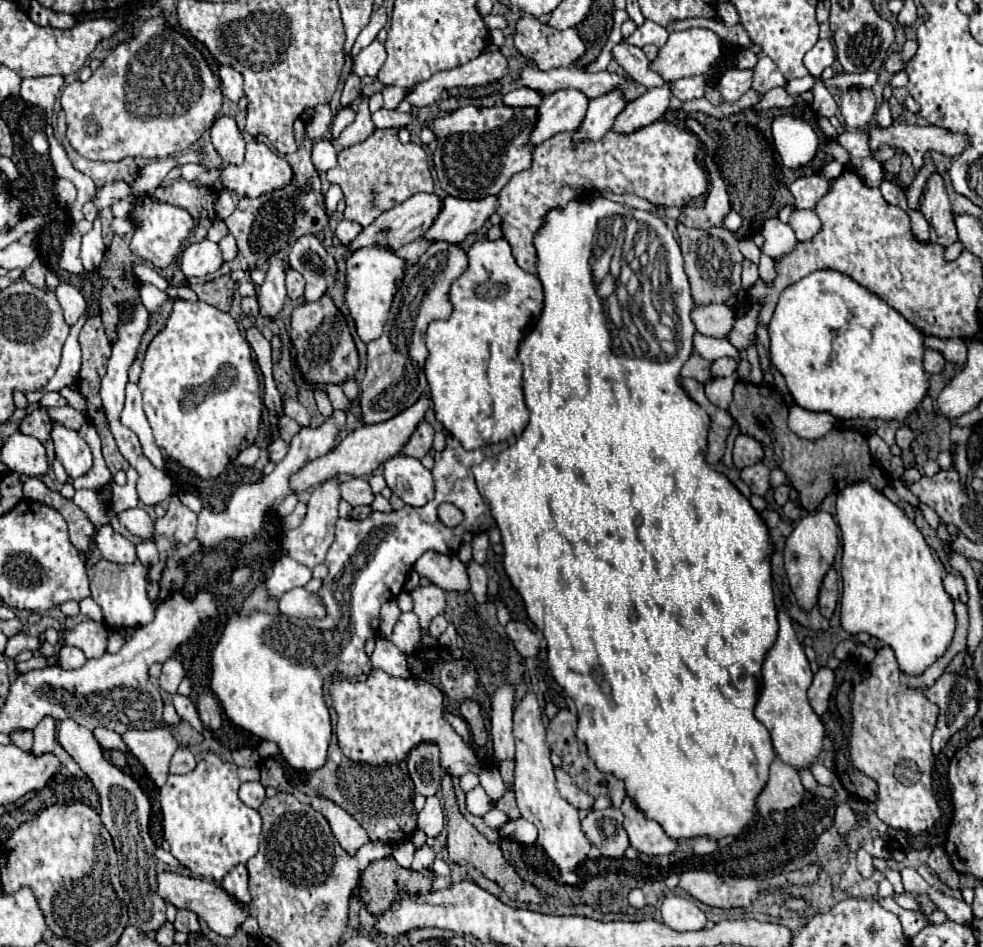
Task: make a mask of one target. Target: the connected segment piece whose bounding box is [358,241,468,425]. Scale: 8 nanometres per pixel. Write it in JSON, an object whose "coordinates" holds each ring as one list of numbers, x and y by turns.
{"coordinates":[[436,241,416,265,412,265,396,293,384,333,380,339,368,343,368,365,362,379,360,391,360,415,364,423,382,423,392,419,396,413,408,409,418,401,422,391,428,389,424,375,424,363,428,357,428,347,424,343,426,327,430,321,448,319,452,313,452,303,448,299,450,285,466,271,468,255,458,243]]}

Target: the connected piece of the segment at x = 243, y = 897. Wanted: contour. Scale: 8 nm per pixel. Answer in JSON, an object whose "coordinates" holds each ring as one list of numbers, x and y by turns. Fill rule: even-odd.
{"coordinates":[[236,865,224,879,222,879,222,889,236,899,242,905,250,905,250,893,248,893,248,873,244,865]]}

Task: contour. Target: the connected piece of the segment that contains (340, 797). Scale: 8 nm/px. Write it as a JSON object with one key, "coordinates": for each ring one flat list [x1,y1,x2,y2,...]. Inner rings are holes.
{"coordinates":[[332,737,326,765,314,773,310,773,304,783,306,795,320,795,334,801,338,807,348,811,370,835,372,841,382,843,404,843,412,837,416,829,416,811,412,805,414,785,408,775,406,761,392,765,368,765,368,763,350,763,348,757,340,751,336,737]]}

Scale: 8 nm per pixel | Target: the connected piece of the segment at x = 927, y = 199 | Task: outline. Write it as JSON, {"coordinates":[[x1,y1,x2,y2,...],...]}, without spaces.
{"coordinates":[[936,171,930,175,922,189,922,201,920,201,920,211,930,223,930,241,938,245,952,245,958,235,954,227,954,217,946,193,946,185,942,175]]}

